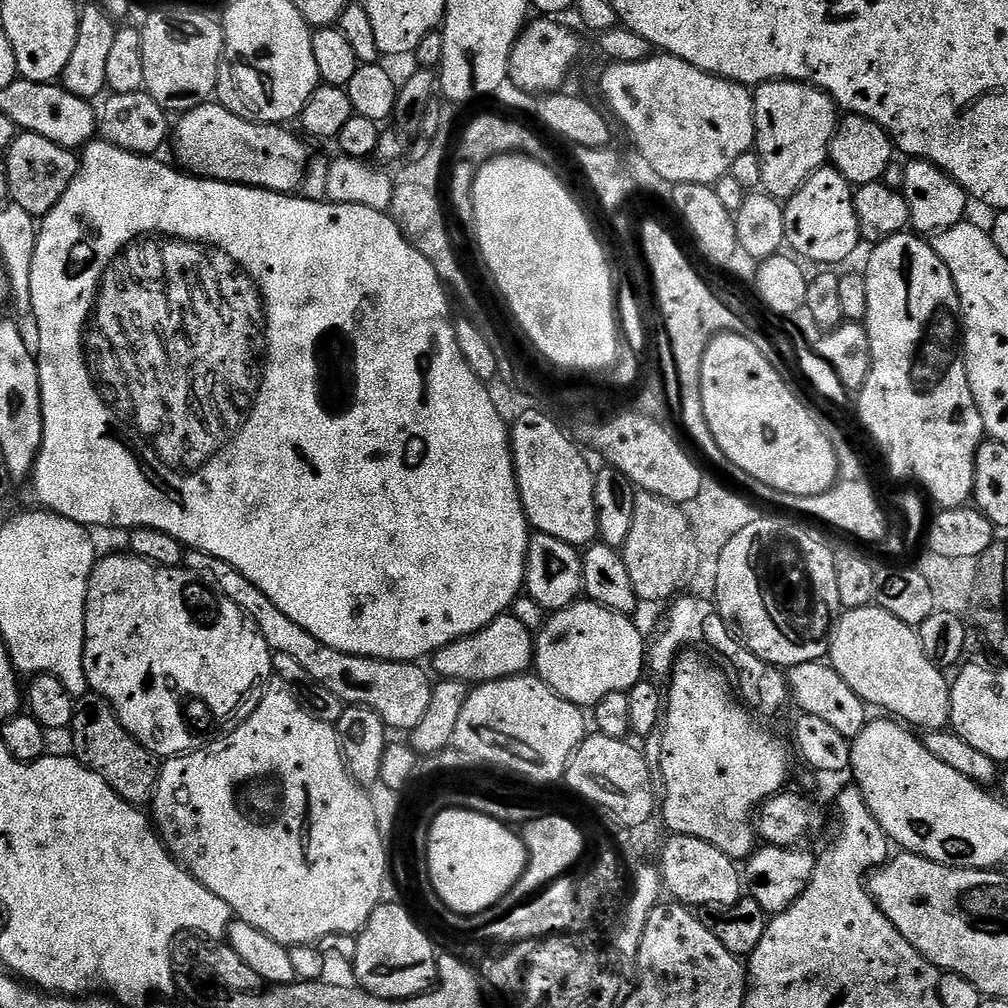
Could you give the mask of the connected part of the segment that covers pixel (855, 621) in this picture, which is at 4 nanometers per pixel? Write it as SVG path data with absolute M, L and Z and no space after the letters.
M869 606L849 608L837 619L830 637L830 663L834 670L864 699L865 704L885 708L889 717L903 722L916 730L939 732L949 727L952 718L952 690L950 680L926 654L920 641L920 633L913 625L894 618L884 608Z

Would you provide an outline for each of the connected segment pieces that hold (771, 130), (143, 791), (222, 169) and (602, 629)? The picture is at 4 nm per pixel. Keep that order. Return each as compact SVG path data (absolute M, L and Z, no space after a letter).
M770 80L761 84L752 101L756 119L754 151L760 157L763 191L786 202L808 181L810 174L829 163L828 147L836 132L838 105L821 88L801 84L799 80Z
M85 694L76 700L76 713L70 729L75 759L94 774L106 778L106 782L126 802L144 806L155 797L158 779L158 760L145 750L122 726L108 701L95 694Z
M231 114L221 117L212 132L204 132L200 124L193 128L188 124L180 124L177 128L175 125L174 144L176 140L184 156L193 151L193 160L186 165L187 171L208 178L223 177L229 182L265 188L267 192L295 193L308 168L308 152L303 142L294 133L287 132L287 127L279 124L255 124Z
M584 598L579 602L565 608L563 612L553 612L545 619L543 628L534 636L534 672L544 683L550 685L562 698L566 698L572 704L581 706L594 706L598 702L602 702L602 698L606 698L606 694L614 694L615 692L628 692L634 687L646 672L646 640L644 644L644 636L636 629L636 624L632 621L631 615L615 612L609 608L603 608L600 604L593 604L591 600Z

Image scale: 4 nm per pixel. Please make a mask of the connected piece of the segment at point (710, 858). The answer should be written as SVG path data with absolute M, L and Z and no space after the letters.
M669 835L663 841L658 859L663 887L674 899L681 900L676 901L681 905L693 904L693 909L699 910L702 906L730 906L742 898L742 872L737 861L710 842L702 842L702 838Z

